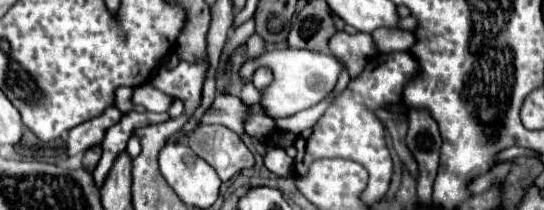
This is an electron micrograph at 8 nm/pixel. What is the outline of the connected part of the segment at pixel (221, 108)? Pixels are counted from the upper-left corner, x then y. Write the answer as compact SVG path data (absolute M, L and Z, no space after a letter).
M217 93L213 105L203 113L203 117L199 119L197 125L207 125L207 123L221 123L227 125L229 129L233 129L235 133L243 135L243 125L245 119L249 119L251 115L261 113L265 115L265 111L261 109L259 103L255 105L245 105L237 95L233 93Z

